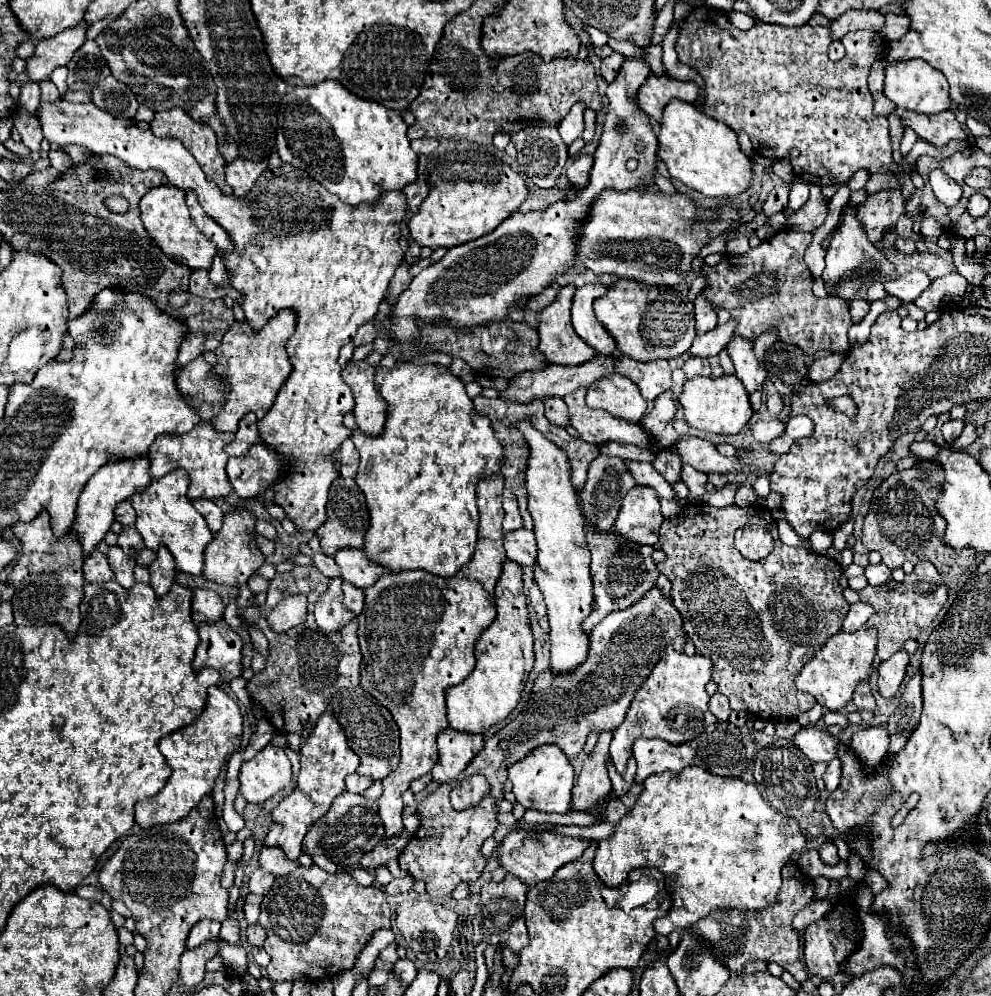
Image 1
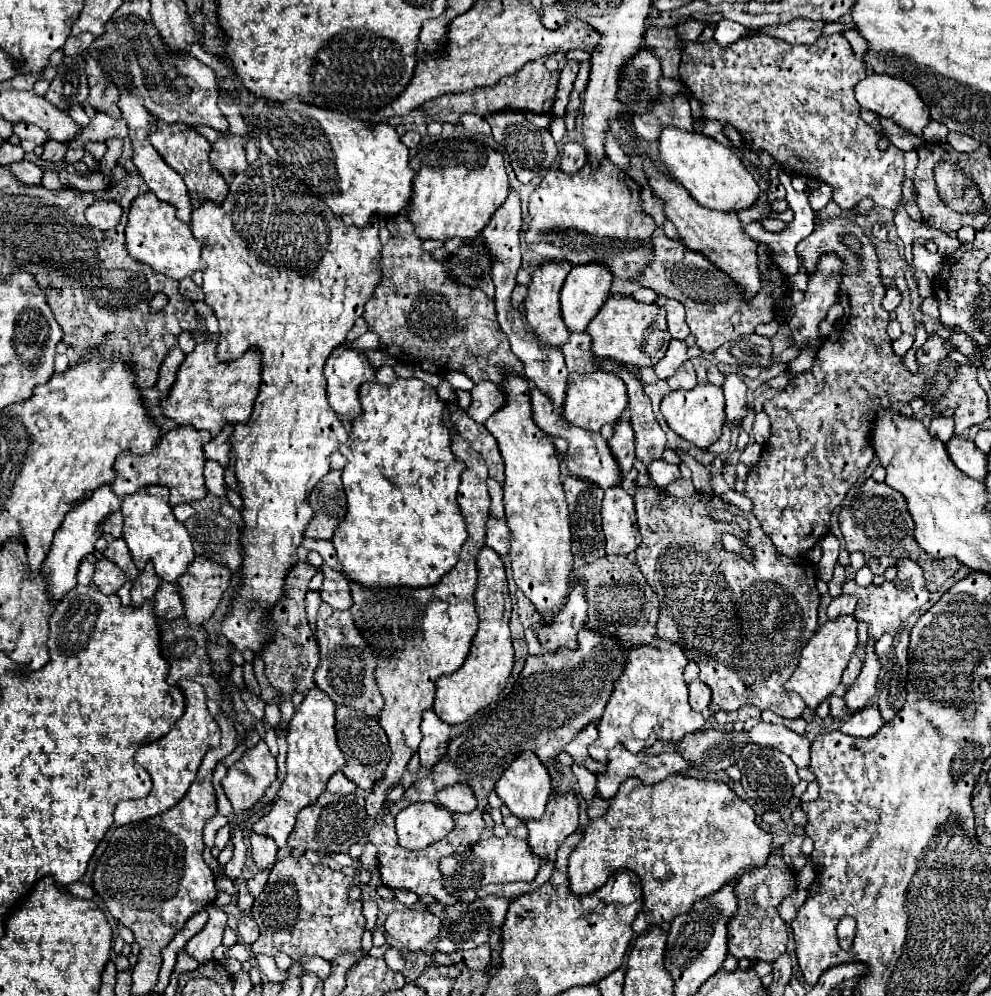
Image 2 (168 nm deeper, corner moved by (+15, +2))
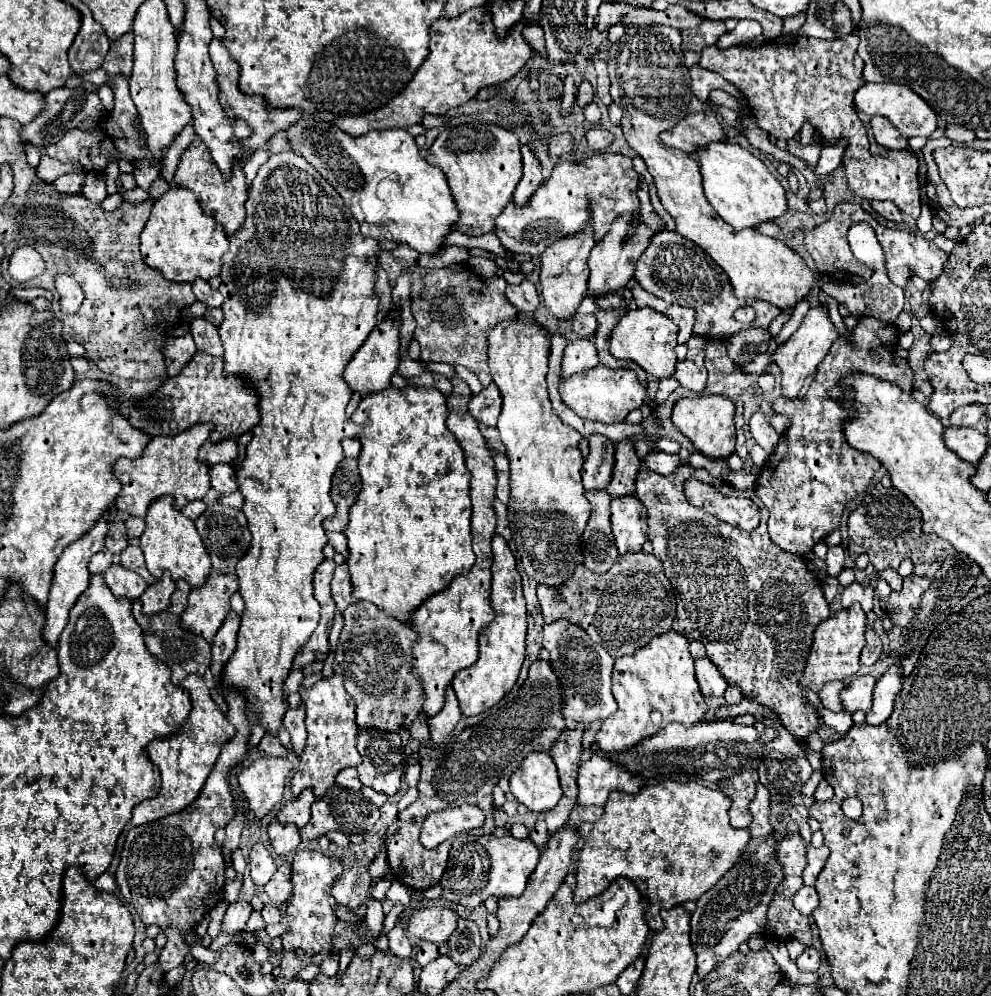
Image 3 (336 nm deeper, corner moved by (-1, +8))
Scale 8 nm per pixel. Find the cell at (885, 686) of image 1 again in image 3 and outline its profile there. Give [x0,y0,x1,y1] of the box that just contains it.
[840,676,876,712]

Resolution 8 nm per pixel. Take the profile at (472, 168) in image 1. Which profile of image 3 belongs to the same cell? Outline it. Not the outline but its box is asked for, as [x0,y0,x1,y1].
[426,120,522,236]

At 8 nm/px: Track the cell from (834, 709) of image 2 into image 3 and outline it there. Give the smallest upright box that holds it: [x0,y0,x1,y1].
[820,680,844,712]

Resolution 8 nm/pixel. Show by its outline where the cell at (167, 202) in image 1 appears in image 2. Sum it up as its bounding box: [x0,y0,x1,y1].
[126,192,206,280]

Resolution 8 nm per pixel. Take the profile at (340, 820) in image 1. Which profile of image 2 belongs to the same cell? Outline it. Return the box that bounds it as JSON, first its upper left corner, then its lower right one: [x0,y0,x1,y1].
[288,792,370,856]

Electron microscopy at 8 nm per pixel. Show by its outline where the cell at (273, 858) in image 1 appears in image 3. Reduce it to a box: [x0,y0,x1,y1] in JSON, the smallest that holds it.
[268,820,300,854]

